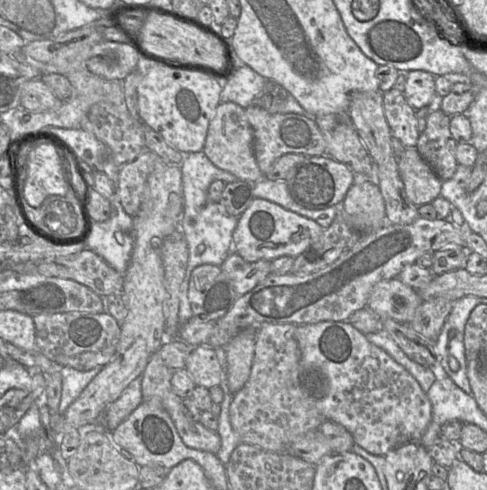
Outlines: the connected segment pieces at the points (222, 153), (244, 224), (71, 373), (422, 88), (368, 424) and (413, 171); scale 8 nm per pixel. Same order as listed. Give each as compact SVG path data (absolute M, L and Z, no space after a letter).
M222 102L216 108L202 151L217 168L232 173L238 180L257 182L264 176L254 156L253 131L245 109L233 102Z
M254 198L238 217L233 231L233 251L246 262L272 261L281 256L297 257L315 242L324 231L314 220L289 211L282 206L262 198Z
M61 366L62 390L59 414L63 415L67 408L79 397L89 382L103 369L97 366L88 371L80 371L69 366Z
M411 70L409 72L400 72L406 73L406 84L404 89L404 97L407 103L416 109L419 109L428 105L435 105L438 100L438 95L435 88L435 77L433 74L423 71L423 70Z
M348 321L297 325L294 337L300 359L292 371L292 384L298 390L298 398L307 400L325 421L342 425L351 434L354 445L372 455L385 456L401 444L419 441L431 421L431 403L417 381L388 353L368 341Z
M406 148L398 159L398 169L408 199L416 206L430 204L440 196L442 180L416 148Z

